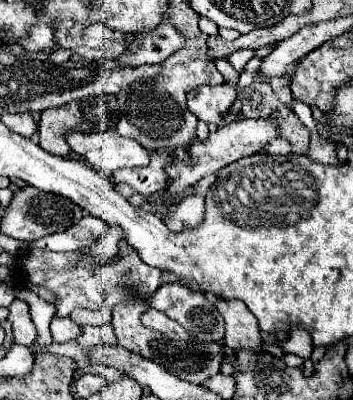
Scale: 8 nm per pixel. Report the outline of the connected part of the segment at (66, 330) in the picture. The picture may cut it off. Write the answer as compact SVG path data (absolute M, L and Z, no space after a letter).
M53 317L51 319L51 337L57 343L75 341L81 335L81 327L75 325L69 317Z

